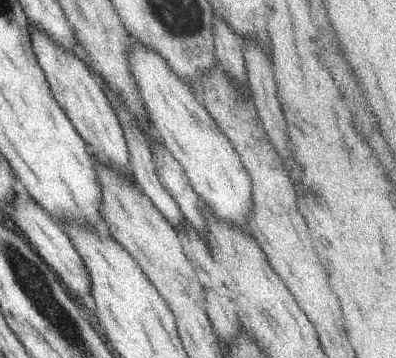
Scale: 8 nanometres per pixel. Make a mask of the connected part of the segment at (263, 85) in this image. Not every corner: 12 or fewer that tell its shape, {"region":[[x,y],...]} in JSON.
{"region":[[241,38],[247,86],[257,115],[290,164],[282,110],[268,54]]}

